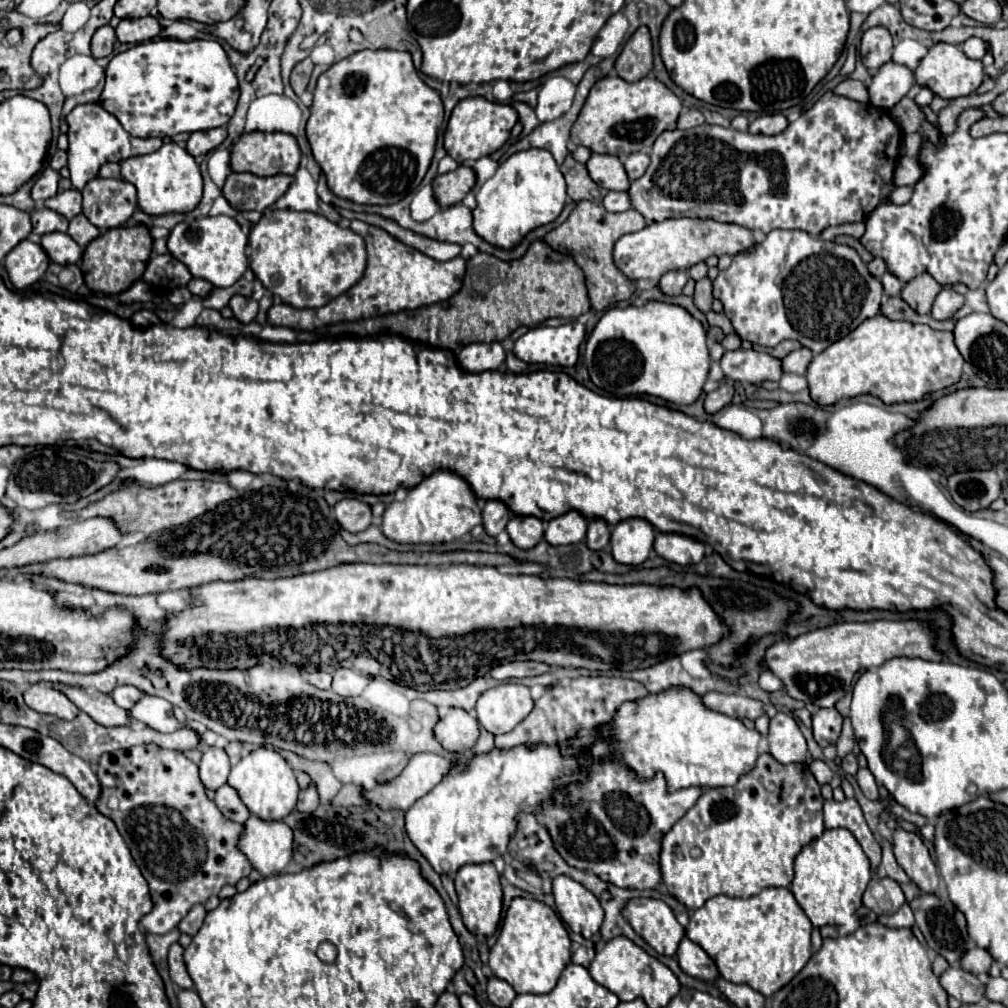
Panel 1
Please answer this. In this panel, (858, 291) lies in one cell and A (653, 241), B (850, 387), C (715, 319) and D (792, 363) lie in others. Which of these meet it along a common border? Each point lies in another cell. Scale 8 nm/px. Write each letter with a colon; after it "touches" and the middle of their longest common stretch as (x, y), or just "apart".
A: touches (746, 251)
B: touches (847, 334)
C: touches (729, 320)
D: touches (808, 348)

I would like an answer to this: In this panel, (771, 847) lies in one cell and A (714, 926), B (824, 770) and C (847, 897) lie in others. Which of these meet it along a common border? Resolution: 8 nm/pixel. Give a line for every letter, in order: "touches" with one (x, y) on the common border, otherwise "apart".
A: touches (737, 896)
B: touches (813, 776)
C: touches (799, 853)

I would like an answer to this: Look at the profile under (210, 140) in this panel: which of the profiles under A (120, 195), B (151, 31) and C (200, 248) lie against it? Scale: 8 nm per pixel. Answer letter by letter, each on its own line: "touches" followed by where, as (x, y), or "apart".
A: apart
B: apart
C: apart

